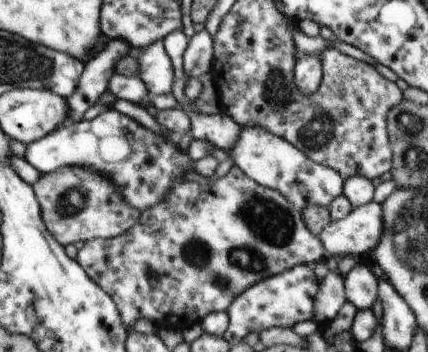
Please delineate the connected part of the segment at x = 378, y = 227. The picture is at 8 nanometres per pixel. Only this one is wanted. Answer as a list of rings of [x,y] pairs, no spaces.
[[[374,201],[353,207],[346,218],[331,220],[319,238],[327,257],[371,254],[384,234],[382,206]]]

